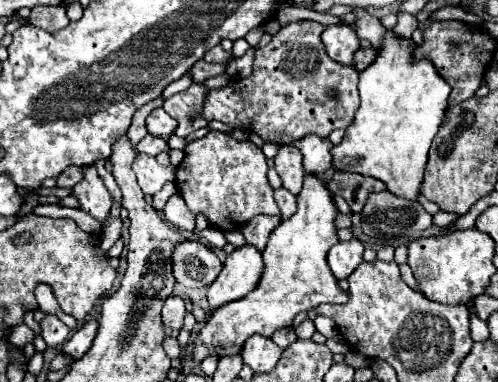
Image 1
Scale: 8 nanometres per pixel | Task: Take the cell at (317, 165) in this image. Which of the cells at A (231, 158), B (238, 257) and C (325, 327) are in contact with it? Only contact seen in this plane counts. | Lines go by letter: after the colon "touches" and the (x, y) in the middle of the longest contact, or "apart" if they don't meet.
A: apart
B: apart
C: apart

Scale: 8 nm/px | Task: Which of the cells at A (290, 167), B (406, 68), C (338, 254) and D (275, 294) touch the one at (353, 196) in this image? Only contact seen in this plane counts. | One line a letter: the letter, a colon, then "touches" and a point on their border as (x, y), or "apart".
A: apart
B: touches (363, 175)
C: apart
D: touches (328, 189)

